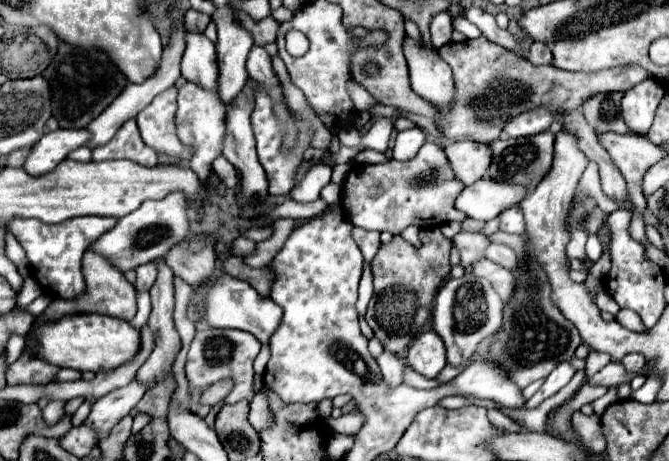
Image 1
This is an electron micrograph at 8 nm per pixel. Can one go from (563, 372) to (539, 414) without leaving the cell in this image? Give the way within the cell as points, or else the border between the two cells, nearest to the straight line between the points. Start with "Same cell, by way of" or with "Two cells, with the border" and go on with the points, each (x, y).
Two cells, with the border (525, 407), (529, 409), (538, 407), (544, 400), (547, 400), (548, 398), (555, 396), (564, 386), (567, 386), (570, 383), (572, 376), (577, 371)

